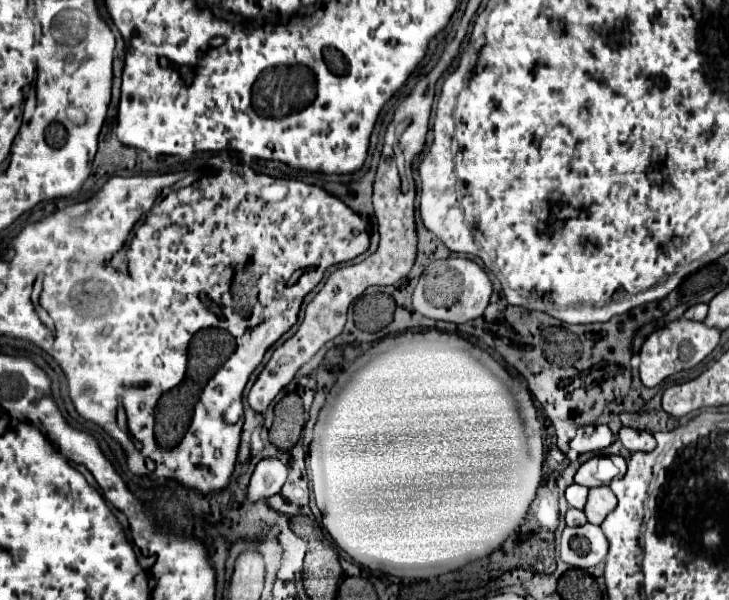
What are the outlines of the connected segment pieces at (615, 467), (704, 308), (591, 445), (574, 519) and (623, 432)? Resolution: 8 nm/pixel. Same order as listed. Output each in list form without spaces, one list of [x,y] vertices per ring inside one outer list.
[[[616,454],[592,456],[578,468],[574,482],[588,488],[608,486],[616,476],[622,478],[624,474],[626,474],[626,460],[622,456]]]
[[[696,304],[684,312],[688,320],[704,320],[706,314],[708,314],[708,304]]]
[[[590,424],[590,426],[578,428],[576,438],[570,442],[570,448],[576,450],[578,454],[596,452],[596,450],[604,450],[612,442],[614,442],[614,436],[606,424],[598,424],[598,426]]]
[[[570,508],[566,512],[566,524],[568,526],[584,526],[588,520],[586,520],[586,514],[582,510],[576,510],[576,508]]]
[[[622,426],[620,428],[620,434],[618,438],[622,440],[622,444],[630,450],[630,452],[650,452],[652,448],[656,448],[656,440],[650,432],[644,432],[644,430],[636,430],[636,428],[628,428],[628,426]]]

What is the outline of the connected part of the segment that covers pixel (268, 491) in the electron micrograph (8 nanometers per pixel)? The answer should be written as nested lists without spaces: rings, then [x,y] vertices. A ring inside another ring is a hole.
[[[262,458],[252,472],[250,486],[248,486],[248,498],[256,502],[256,500],[266,500],[278,494],[286,482],[286,476],[288,476],[288,468],[282,460]]]

